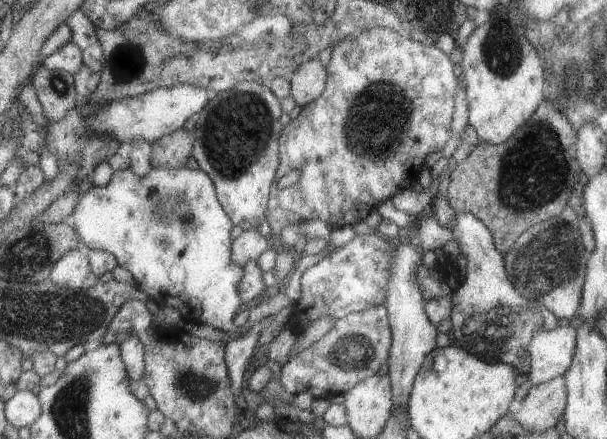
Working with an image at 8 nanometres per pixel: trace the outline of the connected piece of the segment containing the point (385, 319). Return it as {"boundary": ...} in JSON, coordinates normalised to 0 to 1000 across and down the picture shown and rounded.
{"boundary":[[[618,697],[601,711],[575,715],[572,724],[552,729],[549,747],[512,793],[489,806],[463,843],[463,870],[473,893],[489,902],[493,893],[509,897],[516,911],[542,911],[555,897],[572,897],[605,861],[621,856],[624,838],[641,820],[647,797],[647,743],[641,702]]]}

